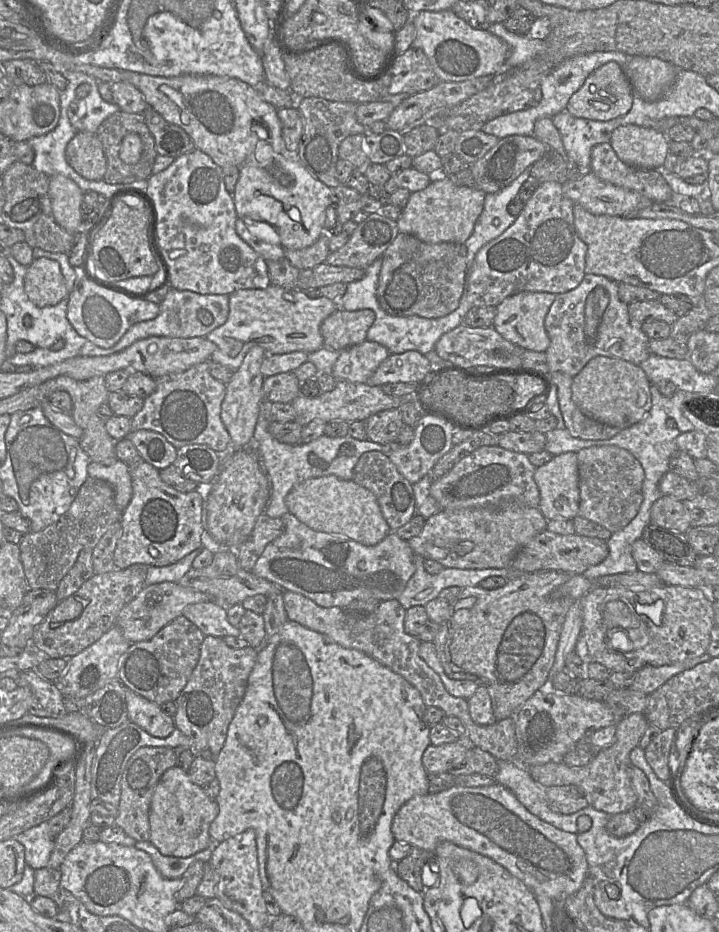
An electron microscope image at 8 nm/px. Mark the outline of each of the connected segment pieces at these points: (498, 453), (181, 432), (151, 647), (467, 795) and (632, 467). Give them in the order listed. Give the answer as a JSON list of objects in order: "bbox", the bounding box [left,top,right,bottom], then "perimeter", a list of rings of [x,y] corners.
[{"bbox":[430,446,540,509],"perimeter":[[[483,446],[463,457],[449,472],[432,482],[430,495],[442,509],[488,508],[503,501],[538,508],[540,494],[534,480],[535,470],[527,454],[500,446]]]},{"bbox":[131,361,231,452],"perimeter":[[[208,361],[196,364],[181,373],[159,376],[155,379],[155,391],[144,399],[142,409],[131,418],[131,432],[151,430],[165,437],[176,449],[186,445],[207,445],[216,452],[227,452],[231,438],[221,420],[221,404],[226,393],[226,384],[216,380],[208,370]]]},{"bbox":[119,616,204,706],"perimeter":[[[179,616],[151,639],[130,645],[119,660],[119,678],[127,689],[159,706],[176,701],[199,661],[204,638],[196,625]]]},{"bbox":[391,783,588,902],"perimeter":[[[494,783],[490,786],[484,787],[460,787],[453,786],[447,790],[444,790],[439,793],[431,794],[428,793],[422,796],[416,796],[408,800],[405,804],[401,806],[401,808],[395,814],[391,831],[394,836],[394,839],[400,843],[408,843],[412,847],[421,848],[423,850],[433,852],[435,851],[437,845],[442,841],[452,842],[460,847],[466,848],[468,850],[472,850],[481,855],[487,856],[496,863],[503,866],[507,869],[513,876],[518,878],[523,884],[535,895],[535,896],[547,896],[552,899],[554,902],[563,902],[563,900],[577,892],[582,886],[585,878],[588,875],[588,863],[584,850],[578,844],[576,836],[574,834],[559,830],[552,826],[551,824],[544,822],[539,819],[535,815],[531,814],[515,797],[515,795],[500,785],[499,783]]]},{"bbox":[577,445,644,533],"perimeter":[[[613,445],[592,446],[577,452],[580,502],[578,515],[611,533],[624,528],[636,516],[643,500],[644,470],[626,449]]]}]

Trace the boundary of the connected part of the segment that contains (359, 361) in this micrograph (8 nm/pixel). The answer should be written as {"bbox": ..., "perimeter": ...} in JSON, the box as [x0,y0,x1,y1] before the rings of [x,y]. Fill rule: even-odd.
{"bbox":[332,340,389,383],"perimeter":[[[365,340],[340,351],[332,375],[337,380],[366,383],[378,366],[388,358],[389,350],[374,341]]]}

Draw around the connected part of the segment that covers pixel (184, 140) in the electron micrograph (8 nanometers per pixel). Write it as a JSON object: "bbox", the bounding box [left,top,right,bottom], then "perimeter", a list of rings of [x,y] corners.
{"bbox":[143,106,197,159],"perimeter":[[[148,106],[143,114],[146,125],[154,138],[158,155],[177,159],[197,148],[184,129],[165,120],[151,106]]]}

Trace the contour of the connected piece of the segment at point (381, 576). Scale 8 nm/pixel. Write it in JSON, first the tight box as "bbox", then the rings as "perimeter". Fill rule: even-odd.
{"bbox":[251,513,415,608],"perimeter":[[[291,513],[284,514],[281,519],[284,524],[283,534],[265,547],[251,572],[276,584],[283,591],[301,594],[321,607],[345,608],[355,601],[397,599],[415,572],[415,553],[408,542],[393,531],[378,544],[366,546],[344,535],[315,531]]]}

